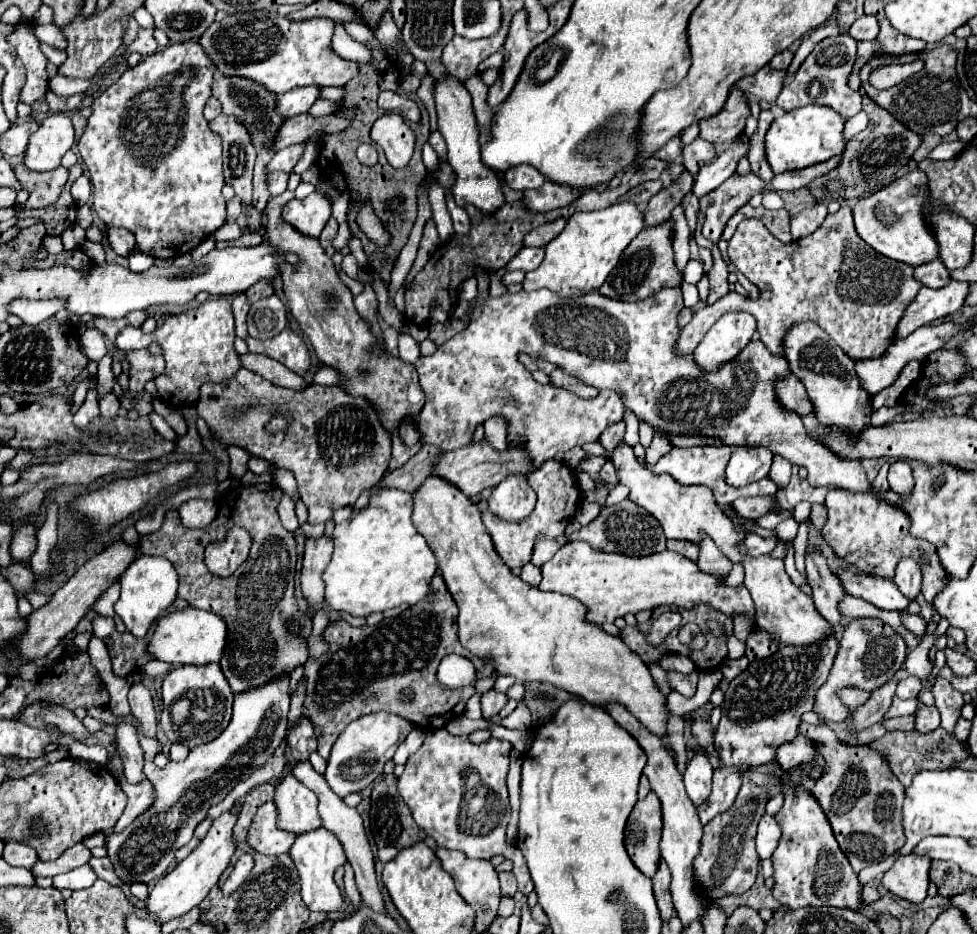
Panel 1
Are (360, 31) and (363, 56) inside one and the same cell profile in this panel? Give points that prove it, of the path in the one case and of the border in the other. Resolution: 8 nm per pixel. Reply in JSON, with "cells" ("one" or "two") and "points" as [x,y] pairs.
{"cells":"two","points":[[343,23],[346,32],[352,38],[354,38],[354,40],[357,40],[358,42],[361,42],[362,44],[369,46]]}

